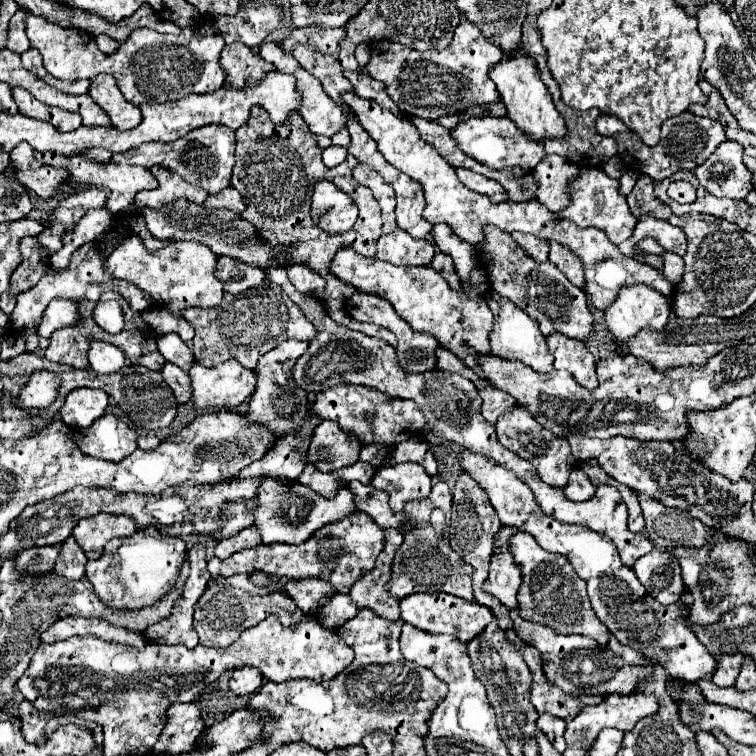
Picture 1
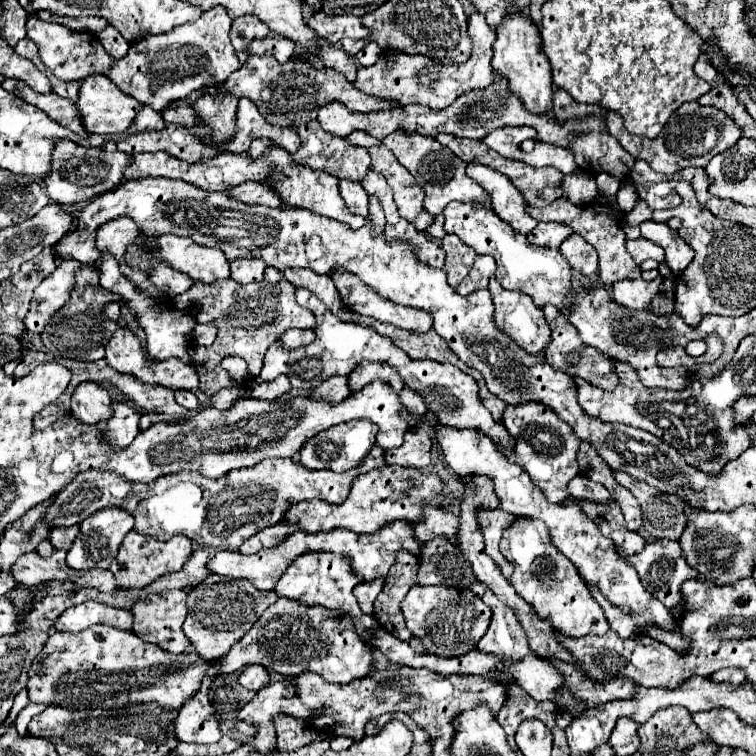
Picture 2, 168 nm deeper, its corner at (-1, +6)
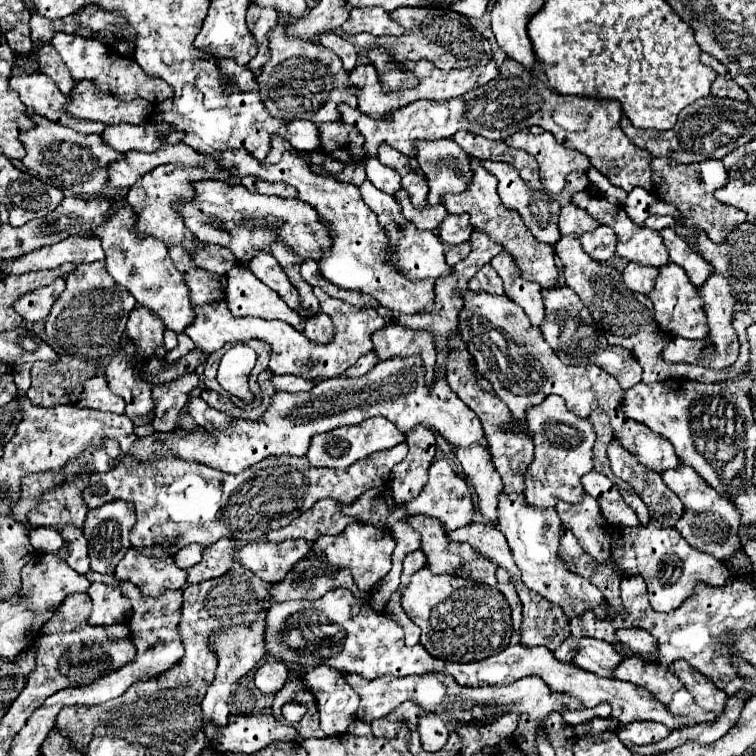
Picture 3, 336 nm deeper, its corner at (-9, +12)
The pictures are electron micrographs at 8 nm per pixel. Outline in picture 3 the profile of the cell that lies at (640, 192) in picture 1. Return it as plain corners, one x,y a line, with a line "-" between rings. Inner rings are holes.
652,215
647,220
645,220
644,226
651,228
652,230
660,231
663,228
675,228
676,223
681,224
683,221
682,215
680,215
679,220
676,220
672,216
657,216

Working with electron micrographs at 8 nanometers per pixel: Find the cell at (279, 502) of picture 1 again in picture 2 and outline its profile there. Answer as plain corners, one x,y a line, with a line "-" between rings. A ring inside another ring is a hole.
383,466
379,470
371,470
355,478
347,500
341,502
339,506
331,506
329,502
319,502
319,500
295,502
295,506
287,508
287,514
283,516
283,520
299,526
299,530
309,534
327,532
333,528
347,528
357,534
371,534
379,530
383,524
393,520
419,522
423,506
447,508
455,500
453,496
447,496
447,494
449,490
445,488
443,480
437,474
425,474
417,468

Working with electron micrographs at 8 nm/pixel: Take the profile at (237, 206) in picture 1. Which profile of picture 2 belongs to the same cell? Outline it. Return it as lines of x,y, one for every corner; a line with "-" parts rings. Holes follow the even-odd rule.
245,182
243,186
233,186
231,190
227,190
227,194
245,204
263,204
271,208
279,208
283,204
277,194
273,194
271,190
263,190
263,186
257,182

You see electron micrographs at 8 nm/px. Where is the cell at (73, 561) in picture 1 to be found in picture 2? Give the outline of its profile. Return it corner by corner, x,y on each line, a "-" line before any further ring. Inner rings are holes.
61,526
61,528
55,528
55,530
49,532
49,540
51,540
55,550
65,550
67,552
71,548
71,542
75,540
77,532
79,532
79,526
69,526
69,528

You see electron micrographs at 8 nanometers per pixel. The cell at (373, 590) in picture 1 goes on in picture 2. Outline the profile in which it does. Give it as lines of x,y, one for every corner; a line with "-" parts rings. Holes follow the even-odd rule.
401,550
383,582
383,590
375,600
375,618
387,632
401,638
403,642
409,640
411,632
405,626
405,618
401,614
401,602
407,596
409,588
415,584
415,570
417,570
417,558
411,556
411,552

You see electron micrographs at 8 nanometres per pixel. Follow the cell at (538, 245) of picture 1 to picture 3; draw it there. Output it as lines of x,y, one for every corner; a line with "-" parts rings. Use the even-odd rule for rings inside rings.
567,204
561,208
561,216
559,216
559,230
563,236
569,236
569,234
585,234
585,232
591,232
595,230
599,224
599,220
595,220
593,216
589,216
587,212
575,208
575,204

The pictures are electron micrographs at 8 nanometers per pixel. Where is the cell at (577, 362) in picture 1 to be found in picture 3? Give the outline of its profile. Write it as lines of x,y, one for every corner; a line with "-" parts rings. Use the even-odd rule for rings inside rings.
569,286
543,288
543,304
545,304
545,320
541,332
553,352
561,358
563,364
581,366
581,364
597,364
611,376
619,380
619,384
629,390
637,382
641,382
641,366
623,346
609,346
603,332
599,332
595,320
591,318
585,304
575,296

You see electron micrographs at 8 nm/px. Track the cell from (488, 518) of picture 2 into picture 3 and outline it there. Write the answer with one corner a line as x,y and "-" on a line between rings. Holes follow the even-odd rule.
473,444
467,448
453,448
453,452
477,492
479,512
485,518
497,522
497,496
503,490
503,482
495,472
489,450
481,444

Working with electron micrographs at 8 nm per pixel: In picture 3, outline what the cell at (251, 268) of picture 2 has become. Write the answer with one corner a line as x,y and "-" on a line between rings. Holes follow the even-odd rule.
259,252
259,254
249,262
249,268
251,268
251,272
253,272
263,284
267,284
271,290
275,290
275,292
285,300
285,304
287,304
291,310
297,310
299,316
303,316
303,318
311,316
309,312
303,312
303,306
301,306
301,300
299,300
299,292
291,286
291,282
287,280
283,268
279,266
279,262
273,258
271,252

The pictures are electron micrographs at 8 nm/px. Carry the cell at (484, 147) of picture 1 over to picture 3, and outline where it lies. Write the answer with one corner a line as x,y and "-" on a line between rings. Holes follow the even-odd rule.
539,126
515,132
505,142
511,148
525,150
537,158
541,166
541,182
549,194
559,194
563,190
567,174
575,170
587,170
591,166
587,156
577,150
565,148
551,136
551,132

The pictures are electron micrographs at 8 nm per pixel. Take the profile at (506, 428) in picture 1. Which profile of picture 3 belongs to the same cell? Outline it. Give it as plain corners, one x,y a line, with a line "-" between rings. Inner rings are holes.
547,396
539,406
527,410
527,426
535,442
535,460
525,474
525,498
531,506
547,508
559,500
577,504
585,490
581,478
593,470
593,442
595,430
587,418
575,416
567,410
561,396

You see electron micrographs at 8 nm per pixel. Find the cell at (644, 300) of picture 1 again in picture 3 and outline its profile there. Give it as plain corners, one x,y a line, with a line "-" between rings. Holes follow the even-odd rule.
627,264
623,270
623,280
633,292
649,294
653,290
657,274
657,268
647,268
643,264

